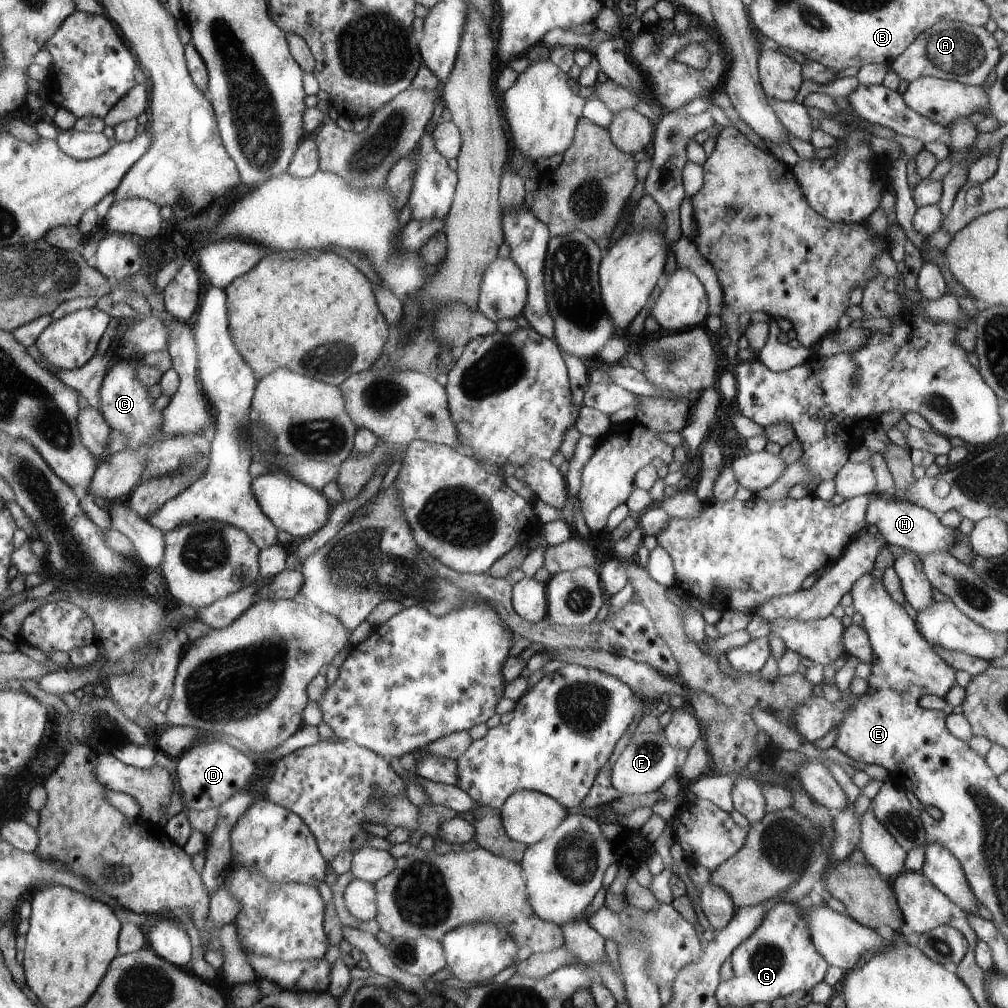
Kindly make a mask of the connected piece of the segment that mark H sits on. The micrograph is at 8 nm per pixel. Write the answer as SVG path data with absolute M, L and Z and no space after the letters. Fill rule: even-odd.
M874 498L870 502L866 519L870 526L878 528L886 544L900 546L900 548L911 551L917 556L934 554L936 551L950 552L950 546L954 546L959 533L957 529L944 526L939 520L939 516L916 506L916 504L910 504L906 500L886 500L886 498L882 500L882 498Z

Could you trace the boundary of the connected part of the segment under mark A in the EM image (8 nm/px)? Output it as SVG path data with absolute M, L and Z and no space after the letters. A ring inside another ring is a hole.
M942 20L937 25L930 26L891 66L905 83L920 77L935 77L956 80L966 85L983 86L1003 54L994 34L984 26Z

